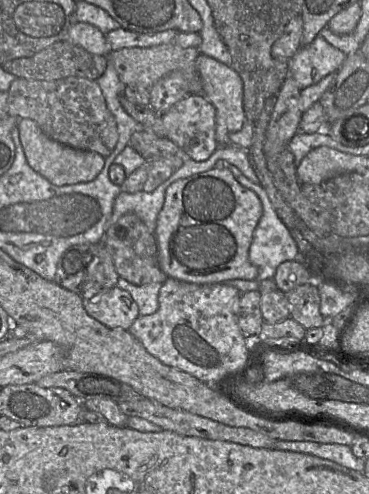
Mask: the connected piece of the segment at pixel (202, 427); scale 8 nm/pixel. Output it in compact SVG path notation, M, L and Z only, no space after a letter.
M142 398L139 400L130 400L130 401L120 402L117 404L120 410L124 414L126 414L128 417L143 418L153 424L156 424L157 426L160 426L163 430L172 431L182 436L199 437L199 438L204 438L204 439L209 439L209 440L227 441L227 442L233 442L233 443L237 443L241 445L248 445L253 448L266 448L266 449L275 449L275 442L280 441L280 440L273 440L269 438L268 436L261 434L259 432L256 432L249 428L231 427L231 426L227 426L225 424L219 423L217 421L211 420L209 418L205 418L205 417L201 417L201 416L189 413L187 411L169 408L167 406L164 406L158 403L157 401L154 401L148 398Z

